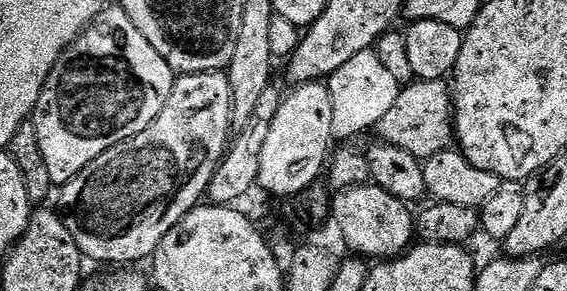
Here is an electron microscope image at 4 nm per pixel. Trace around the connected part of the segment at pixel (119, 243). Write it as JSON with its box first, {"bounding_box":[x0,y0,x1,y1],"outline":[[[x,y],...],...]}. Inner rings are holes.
{"bounding_box":[56,71,234,263],"outline":[[[225,71],[174,78],[167,105],[163,105],[159,117],[155,117],[143,133],[99,153],[95,161],[88,163],[70,183],[56,192],[61,220],[65,222],[67,233],[71,233],[75,245],[79,245],[82,256],[97,263],[148,260],[157,252],[159,241],[163,241],[163,237],[167,237],[167,233],[171,233],[171,229],[175,229],[175,225],[179,225],[179,221],[183,221],[183,217],[206,198],[211,177],[215,169],[225,162],[230,150],[229,130],[234,130],[234,127],[231,85]]]}

